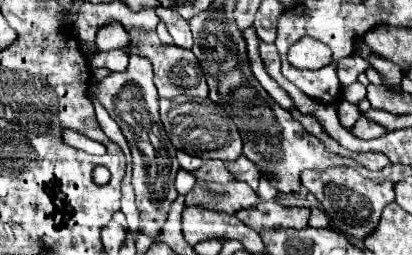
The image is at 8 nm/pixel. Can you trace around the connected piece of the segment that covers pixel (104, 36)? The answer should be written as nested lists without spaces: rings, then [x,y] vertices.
[[[109,21],[103,27],[99,27],[95,43],[97,43],[97,49],[99,51],[127,47],[129,45],[129,35],[127,35],[125,27],[119,21]]]

